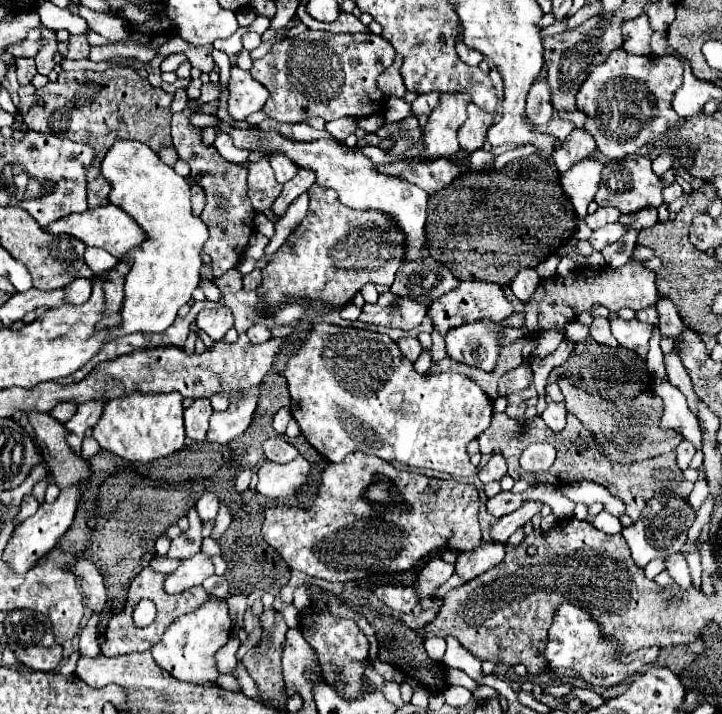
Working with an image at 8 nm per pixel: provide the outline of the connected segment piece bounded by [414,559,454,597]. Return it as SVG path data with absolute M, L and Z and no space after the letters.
M432 559L420 573L418 579L414 583L414 589L424 595L424 597L432 597L434 589L438 585L442 585L444 581L448 581L448 577L454 573L454 565L444 563L442 559Z

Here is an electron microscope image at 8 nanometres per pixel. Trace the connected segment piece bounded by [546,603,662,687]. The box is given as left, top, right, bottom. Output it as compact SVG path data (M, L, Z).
M564 603L558 607L554 623L548 631L548 645L546 645L546 661L550 665L552 675L560 679L574 679L576 675L582 677L590 685L600 685L600 687L610 687L618 685L624 681L624 677L630 677L634 673L640 673L646 665L654 663L660 655L660 647L644 647L640 651L634 651L630 655L618 655L616 661L604 661L604 639L598 631L598 625L590 617L588 611Z

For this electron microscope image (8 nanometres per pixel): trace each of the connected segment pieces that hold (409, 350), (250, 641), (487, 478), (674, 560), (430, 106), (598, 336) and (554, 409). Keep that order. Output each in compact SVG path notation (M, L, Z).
M402 337L396 343L398 343L400 351L404 353L404 357L410 359L410 361L416 361L418 355L422 353L422 345L420 345L420 341L416 337Z
M258 625L248 634L247 640L242 643L236 653L237 661L241 661L246 652L251 649L254 645L259 643L262 635L262 626Z
M492 453L488 463L484 467L480 467L478 477L482 483L490 483L490 481L500 481L506 475L506 461L500 453Z
M674 553L674 555L668 555L664 559L666 563L666 571L670 573L670 577L680 585L681 589L689 589L690 583L692 583L692 577L690 577L690 571L688 571L688 565L682 557L682 553Z
M438 91L418 95L418 99L412 103L414 115L416 117L428 117L434 111L434 107L438 107L438 99L440 99L440 93Z
M594 319L592 325L590 325L590 335L592 335L598 343L604 343L604 345L618 345L616 339L612 337L612 333L610 333L608 319Z
M550 401L546 411L542 413L542 419L546 421L546 425L552 429L552 431L562 431L564 425L566 425L566 405L564 403L554 403Z

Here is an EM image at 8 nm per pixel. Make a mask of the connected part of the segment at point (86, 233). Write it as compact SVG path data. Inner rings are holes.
M110 203L96 207L96 209L88 209L84 213L70 213L66 217L54 221L50 227L46 227L46 231L48 233L68 233L68 235L84 241L88 247L100 247L100 249L108 251L116 259L120 259L128 249L132 249L144 241L144 231L138 227L138 223L134 223L134 219L130 219L130 215L126 215L120 207L114 207Z

